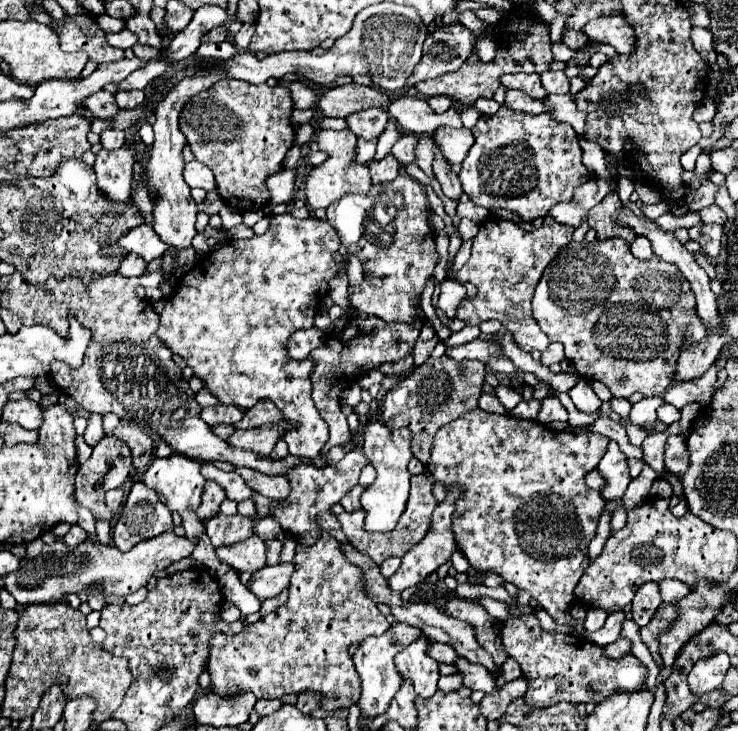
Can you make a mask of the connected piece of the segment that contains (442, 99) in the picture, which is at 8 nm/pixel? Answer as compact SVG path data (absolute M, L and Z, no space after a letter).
M445 95L429 97L427 101L429 101L429 105L431 105L431 109L433 109L435 113L443 113L443 111L447 111L447 109L451 107L451 99L449 99L449 97L445 97Z

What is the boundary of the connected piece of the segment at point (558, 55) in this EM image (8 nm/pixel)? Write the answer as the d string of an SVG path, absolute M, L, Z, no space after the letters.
M561 41L559 43L553 43L553 59L555 61L571 61L575 55L575 51L571 51L567 45L563 45Z

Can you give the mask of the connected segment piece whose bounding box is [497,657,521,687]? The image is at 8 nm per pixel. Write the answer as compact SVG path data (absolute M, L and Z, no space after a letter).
M511 657L505 661L505 665L503 665L501 669L503 669L503 675L497 679L497 687L505 685L507 681L513 681L513 679L521 677L521 667L519 667Z

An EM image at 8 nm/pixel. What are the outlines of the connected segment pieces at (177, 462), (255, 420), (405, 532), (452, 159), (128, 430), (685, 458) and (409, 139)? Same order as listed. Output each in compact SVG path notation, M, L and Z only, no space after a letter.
M173 453L169 457L153 457L153 461L149 463L149 467L147 467L145 475L143 475L143 483L157 493L159 501L165 503L171 511L177 511L183 517L185 535L197 544L193 549L193 553L191 553L191 557L197 561L197 565L205 567L209 573L215 573L215 577L221 577L231 567L227 563L217 561L215 547L211 545L209 537L205 535L203 523L195 515L197 507L201 505L201 493L203 493L205 481L207 479L201 475L201 461L193 461L191 457L185 457L185 455L179 455L179 453Z
M257 401L253 409L243 413L243 419L235 423L235 427L249 429L249 427L259 427L259 425L275 425L277 421L285 421L281 413L277 413L277 407L273 407L273 401Z
M415 475L415 477L411 477L411 487L415 487L415 489L411 489L411 495L409 495L409 501L407 501L407 509L403 511L397 527L393 531L389 531L389 533L369 533L369 531L365 531L363 529L363 519L365 519L365 511L363 509L357 509L353 513L341 513L341 515L337 515L337 519L339 519L341 527L343 527L343 533L353 543L353 547L357 551L361 551L361 553L367 553L377 565L381 565L391 555L403 557L413 545L417 545L425 537L425 533L429 529L431 513L437 507L435 497L431 495L433 481L427 475Z
M441 127L433 133L433 139L449 163L461 163L467 157L467 153L475 141L471 131L465 127L463 129Z
M121 421L117 425L117 429L113 431L115 437L123 439L133 453L133 465L137 469L143 469L149 459L153 457L153 449L155 449L155 441L151 435L147 435L141 427L137 427L133 421Z
M671 435L667 439L665 467L667 467L667 471L671 471L675 475L681 475L681 473L685 473L685 469L689 469L689 453L687 453L687 445L685 445L683 437Z
M403 133L401 139L393 145L391 153L395 155L395 159L401 165L409 165L409 163L415 163L415 145L417 145L415 135L413 133Z

